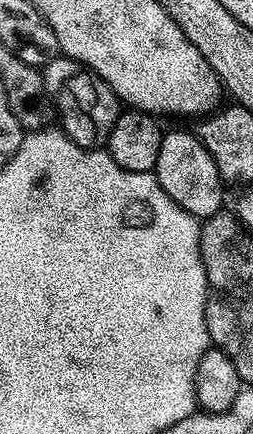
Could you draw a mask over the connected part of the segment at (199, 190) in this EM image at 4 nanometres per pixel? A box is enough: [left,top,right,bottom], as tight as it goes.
[153,130,223,221]

